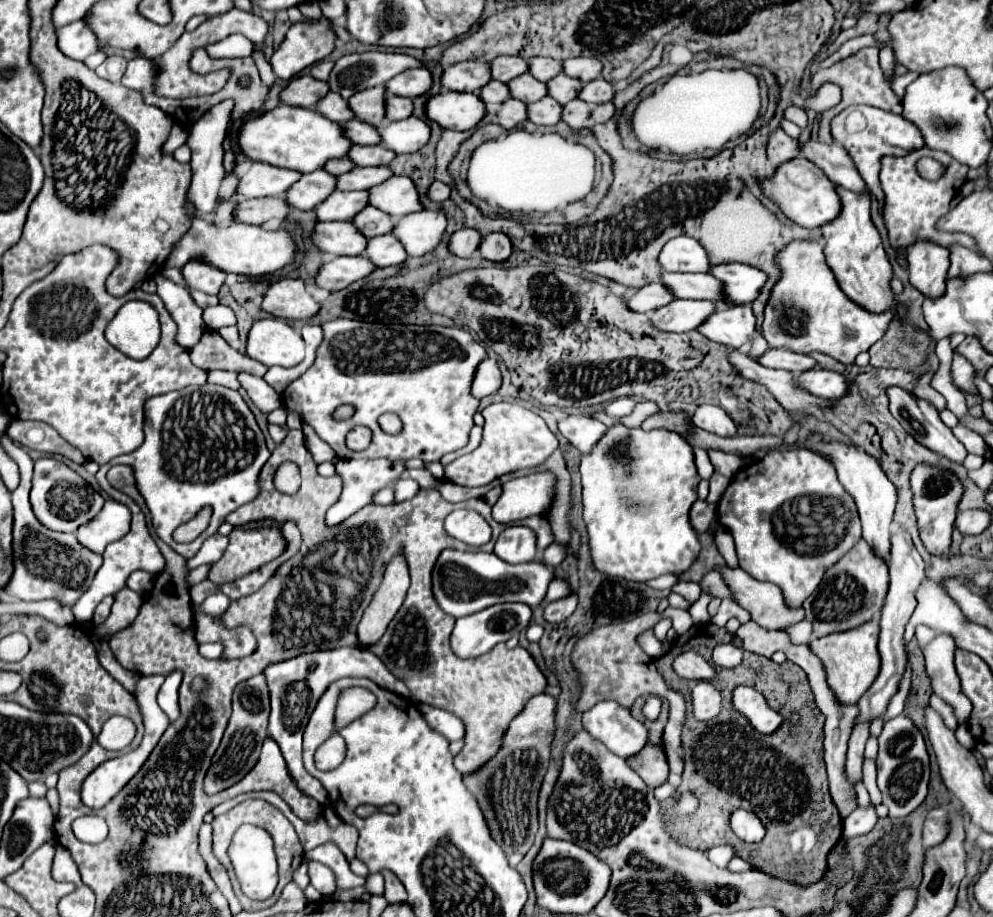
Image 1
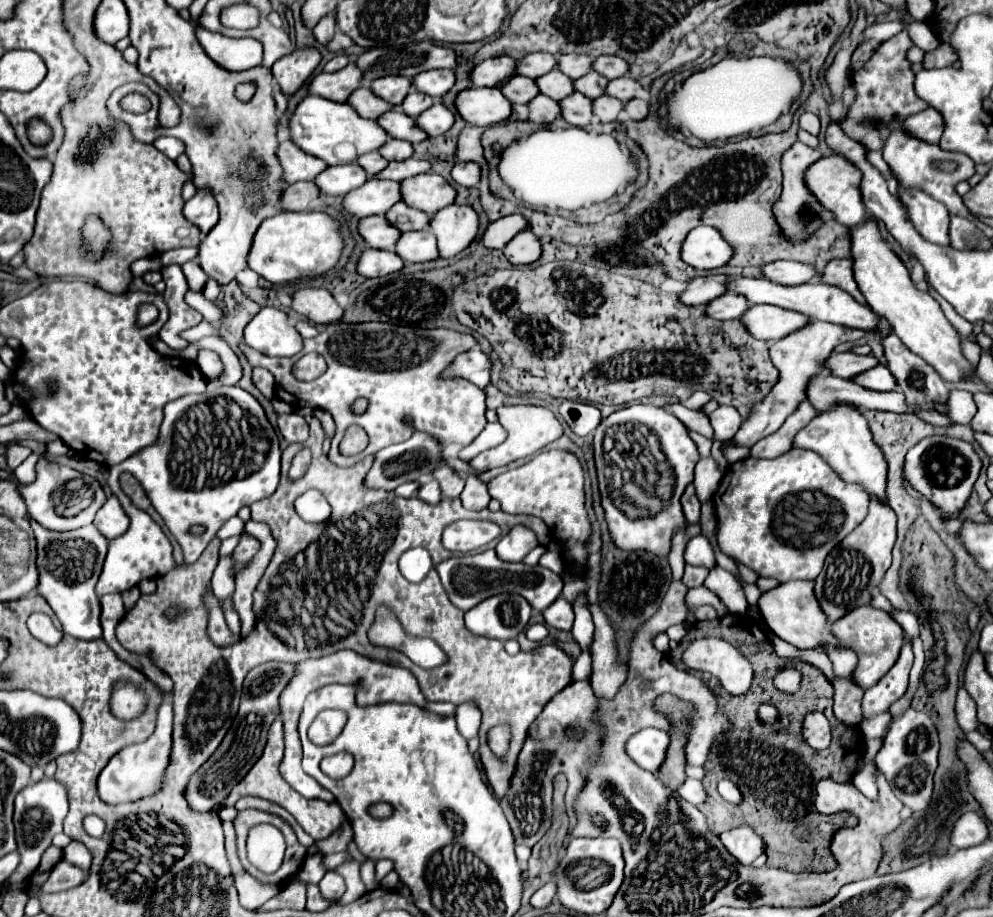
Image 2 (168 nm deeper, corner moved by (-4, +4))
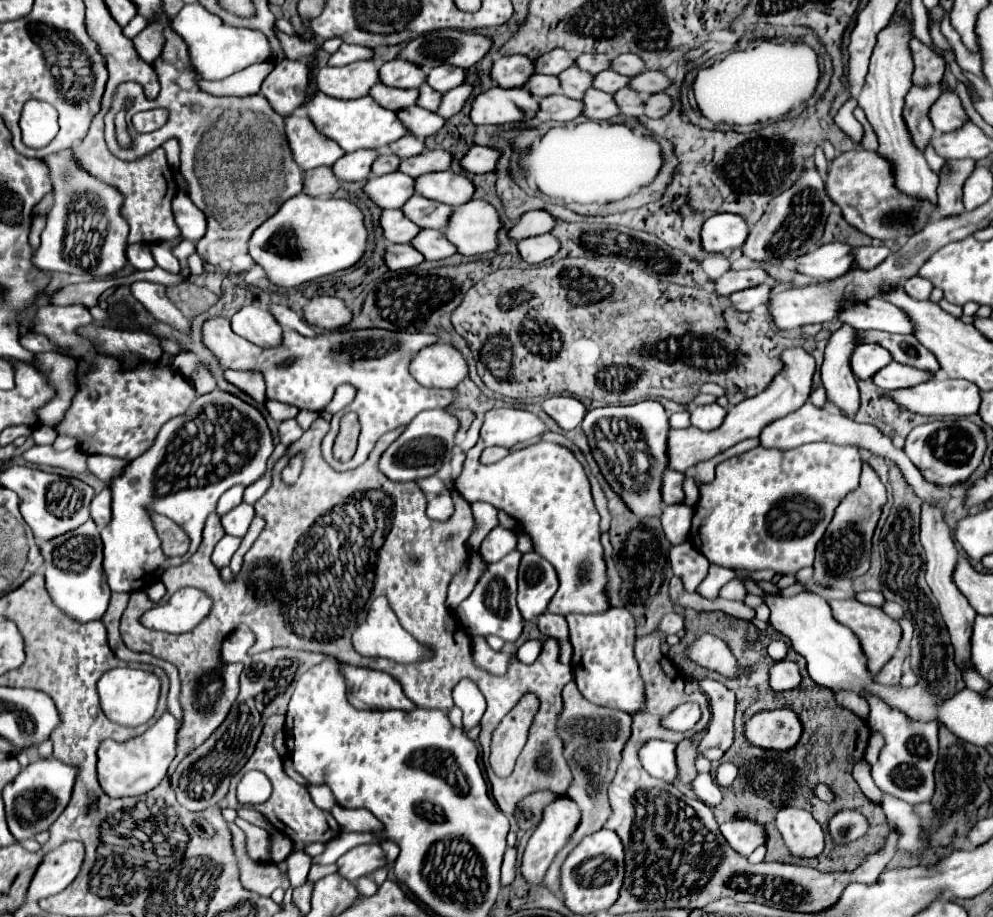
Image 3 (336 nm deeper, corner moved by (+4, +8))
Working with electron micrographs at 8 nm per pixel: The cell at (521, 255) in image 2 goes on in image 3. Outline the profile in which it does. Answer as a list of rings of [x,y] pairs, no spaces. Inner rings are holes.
[[[550,233],[516,241],[516,247],[518,247],[520,257],[522,257],[526,263],[542,263],[542,261],[554,257],[556,251],[560,249],[558,239],[552,237]]]

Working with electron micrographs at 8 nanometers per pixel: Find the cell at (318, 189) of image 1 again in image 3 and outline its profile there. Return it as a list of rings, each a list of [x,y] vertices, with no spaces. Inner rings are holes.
[[[370,149],[346,153],[332,165],[332,171],[340,181],[364,181],[370,175],[370,165],[374,159],[376,151]]]

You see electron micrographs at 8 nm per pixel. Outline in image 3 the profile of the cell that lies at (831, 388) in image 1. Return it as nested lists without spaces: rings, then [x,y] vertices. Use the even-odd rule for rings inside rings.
[[[890,363],[872,377],[872,383],[880,387],[882,391],[894,391],[894,389],[904,389],[904,387],[914,387],[928,379],[930,379],[930,373],[920,373],[918,369],[912,369],[908,365]]]

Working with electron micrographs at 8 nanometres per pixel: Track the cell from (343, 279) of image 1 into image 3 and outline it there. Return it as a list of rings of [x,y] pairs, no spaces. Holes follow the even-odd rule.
[[[392,243],[386,245],[384,263],[392,271],[408,269],[408,267],[414,267],[422,261],[424,261],[424,257],[420,253],[416,253],[416,249],[412,249],[410,245],[392,245]]]

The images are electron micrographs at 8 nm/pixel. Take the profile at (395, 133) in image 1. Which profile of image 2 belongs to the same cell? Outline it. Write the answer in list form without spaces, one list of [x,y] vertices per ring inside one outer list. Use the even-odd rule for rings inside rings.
[[[436,101],[432,109],[424,111],[420,117],[416,117],[416,123],[430,135],[442,135],[454,125],[454,109],[446,107],[442,101]]]

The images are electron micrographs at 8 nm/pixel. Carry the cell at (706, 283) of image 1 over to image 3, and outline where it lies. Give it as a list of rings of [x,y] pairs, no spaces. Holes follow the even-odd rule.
[[[872,297],[862,303],[846,303],[836,319],[862,331],[878,329],[888,333],[912,333],[908,315],[894,305],[888,305],[888,301],[882,301],[882,297]]]

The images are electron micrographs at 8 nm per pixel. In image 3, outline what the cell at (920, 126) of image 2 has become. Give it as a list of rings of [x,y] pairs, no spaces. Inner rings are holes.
[[[942,93],[938,97],[938,101],[930,107],[928,117],[930,117],[934,129],[938,129],[942,133],[958,129],[964,121],[968,121],[956,93]]]

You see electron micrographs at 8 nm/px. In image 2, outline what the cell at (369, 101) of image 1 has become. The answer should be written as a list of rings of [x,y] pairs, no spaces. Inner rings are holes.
[[[388,75],[388,77],[380,77],[380,79],[372,81],[370,87],[378,97],[382,97],[384,101],[398,107],[398,105],[402,105],[404,97],[408,95],[408,91],[412,87],[412,79],[400,77],[400,75]]]

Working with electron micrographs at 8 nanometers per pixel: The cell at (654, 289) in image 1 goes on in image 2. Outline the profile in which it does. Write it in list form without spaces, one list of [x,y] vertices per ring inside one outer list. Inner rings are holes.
[[[708,275],[696,277],[688,283],[688,289],[680,295],[686,305],[708,305],[708,301],[726,293],[730,277],[728,275]]]

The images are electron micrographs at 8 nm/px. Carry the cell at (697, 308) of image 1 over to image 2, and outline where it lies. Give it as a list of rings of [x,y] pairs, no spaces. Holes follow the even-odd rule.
[[[726,293],[724,297],[718,297],[716,301],[710,301],[706,307],[706,313],[714,319],[740,319],[748,309],[748,301],[740,293]]]

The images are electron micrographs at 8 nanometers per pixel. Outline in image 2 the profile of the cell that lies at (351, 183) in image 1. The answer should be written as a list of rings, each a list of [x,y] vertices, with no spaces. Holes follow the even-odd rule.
[[[410,157],[406,161],[392,161],[380,175],[380,179],[394,179],[394,181],[402,181],[402,179],[408,179],[408,177],[416,177],[416,175],[422,175],[422,173],[428,173],[432,169],[432,163],[428,161],[422,161],[422,159],[416,159],[416,157]]]

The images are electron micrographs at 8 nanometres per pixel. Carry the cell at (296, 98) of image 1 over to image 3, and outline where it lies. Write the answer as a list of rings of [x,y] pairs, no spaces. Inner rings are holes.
[[[356,61],[344,67],[322,67],[316,75],[316,85],[322,93],[336,99],[358,99],[368,95],[368,89],[378,81],[374,61]]]

